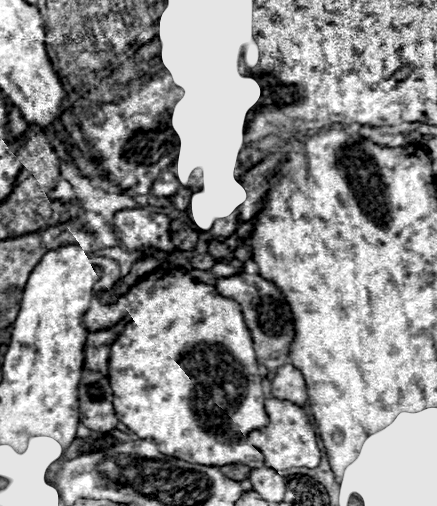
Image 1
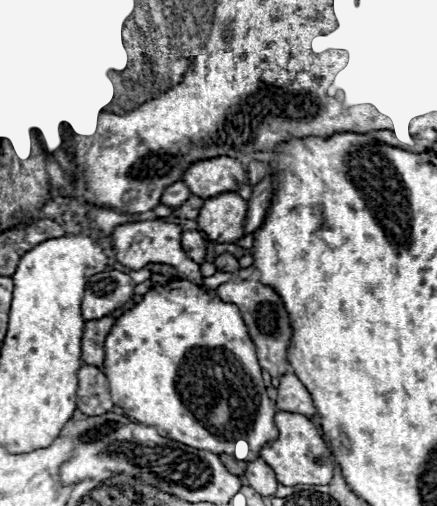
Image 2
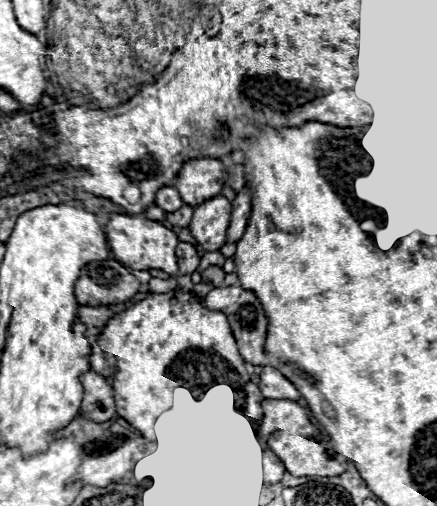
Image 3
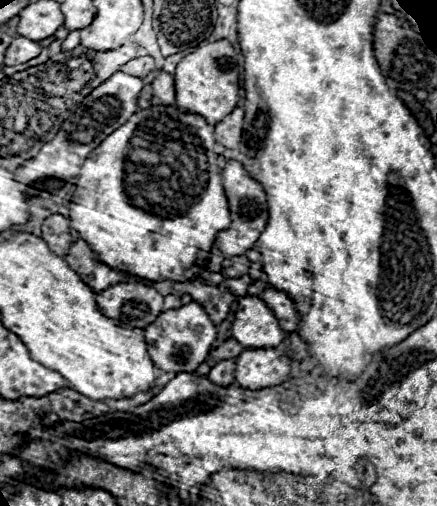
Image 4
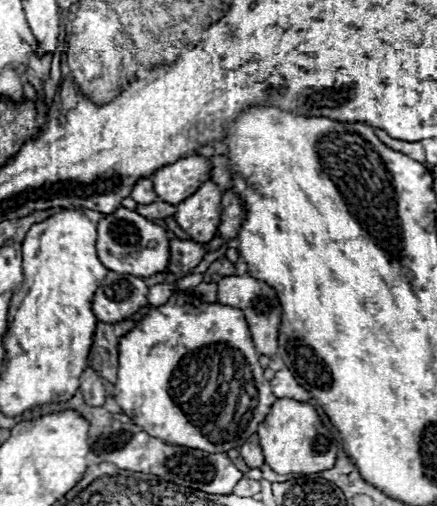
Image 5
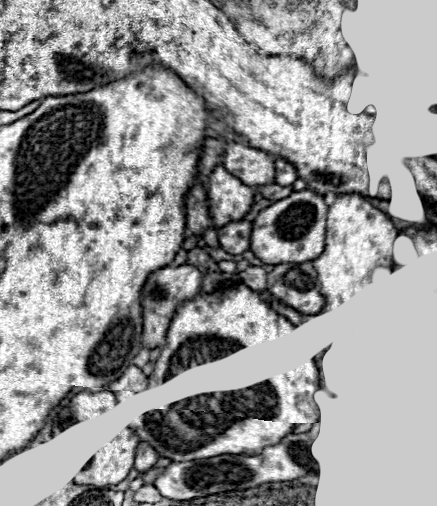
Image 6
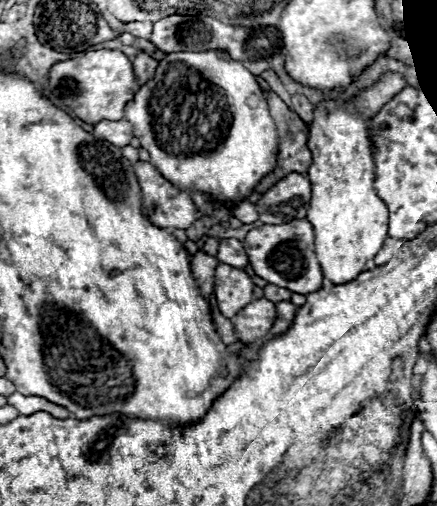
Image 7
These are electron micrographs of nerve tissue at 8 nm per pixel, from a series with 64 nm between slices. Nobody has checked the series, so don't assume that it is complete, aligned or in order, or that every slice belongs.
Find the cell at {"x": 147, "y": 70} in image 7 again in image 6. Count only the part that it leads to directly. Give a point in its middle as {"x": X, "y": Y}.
{"x": 145, "y": 457}

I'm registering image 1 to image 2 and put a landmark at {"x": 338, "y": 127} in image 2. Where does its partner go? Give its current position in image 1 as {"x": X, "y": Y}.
{"x": 327, "y": 116}

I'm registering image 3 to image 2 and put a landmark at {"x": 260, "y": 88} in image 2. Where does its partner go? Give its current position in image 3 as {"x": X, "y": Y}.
{"x": 244, "y": 79}

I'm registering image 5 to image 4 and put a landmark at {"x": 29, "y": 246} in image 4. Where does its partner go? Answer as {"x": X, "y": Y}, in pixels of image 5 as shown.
{"x": 61, "y": 395}

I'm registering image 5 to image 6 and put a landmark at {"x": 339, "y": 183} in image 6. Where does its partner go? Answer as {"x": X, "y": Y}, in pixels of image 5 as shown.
{"x": 85, "y": 195}

